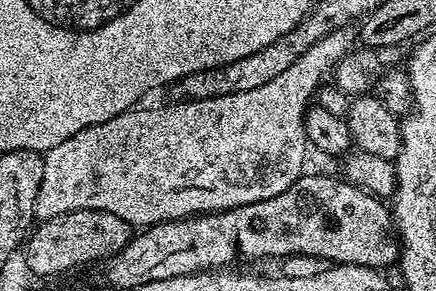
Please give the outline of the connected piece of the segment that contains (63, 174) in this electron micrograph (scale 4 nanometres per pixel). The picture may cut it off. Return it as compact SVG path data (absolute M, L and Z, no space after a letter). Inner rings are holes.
M354 26L339 27L321 41L317 41L317 45L305 49L305 53L301 53L301 57L297 57L297 61L293 61L293 65L289 65L289 69L285 69L285 73L273 77L273 81L269 81L269 85L257 85L257 89L245 89L241 93L222 95L212 99L175 101L170 104L172 107L151 107L148 111L139 111L140 109L123 111L109 121L101 121L97 125L81 129L81 133L73 133L73 137L69 137L69 141L61 141L61 145L49 149L43 155L44 173L42 174L40 188L37 190L34 218L42 221L74 211L108 211L117 217L121 217L121 221L125 221L131 228L142 229L151 227L155 223L164 223L170 219L185 219L189 215L227 211L231 207L265 201L269 197L277 197L277 193L285 193L285 189L289 189L289 185L297 182L300 175L304 174L305 171L303 162L307 159L309 142L304 118L308 106L321 84L328 78L329 72L335 64L342 61L356 46L356 43L357 31Z

